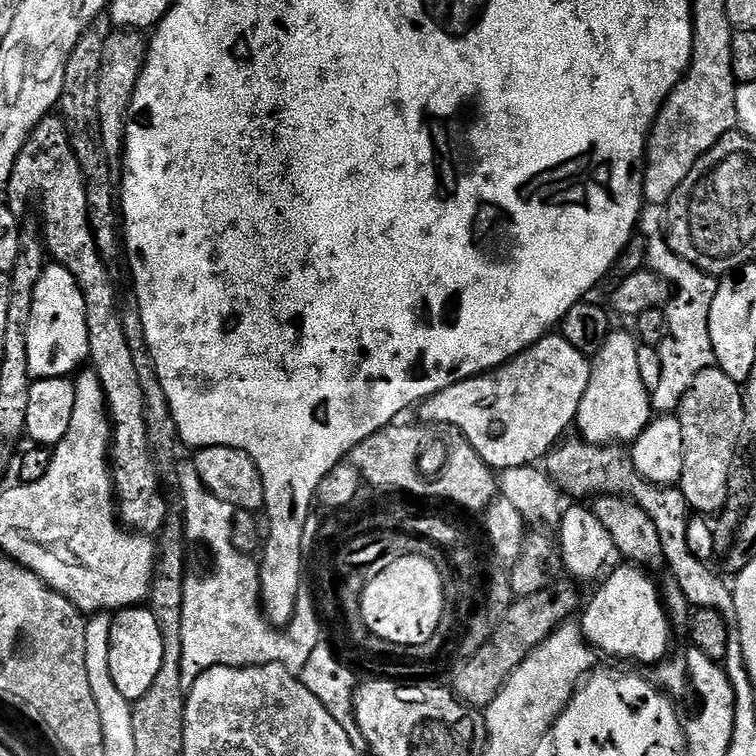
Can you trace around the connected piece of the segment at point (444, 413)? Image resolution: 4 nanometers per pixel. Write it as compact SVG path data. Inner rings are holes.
M549 334L536 344L531 344L525 352L519 352L507 364L501 364L498 370L474 376L471 380L463 380L429 396L419 405L419 419L426 424L448 424L457 428L468 439L470 446L474 446L484 463L493 470L535 465L561 443L565 435L563 432L575 425L578 406L582 406L586 386L590 386L591 373L592 362L589 357L574 350L574 346L570 346L564 336Z

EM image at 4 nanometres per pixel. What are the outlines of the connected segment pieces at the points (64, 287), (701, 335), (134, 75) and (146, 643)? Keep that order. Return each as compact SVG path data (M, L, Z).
M49 263L42 278L38 278L38 286L34 286L30 330L26 338L26 358L30 362L30 374L38 380L71 377L81 367L79 364L88 360L89 350L86 302L82 290L74 274L70 274L66 266Z
M645 203L640 211L638 234L646 242L646 268L656 273L665 281L676 283L676 293L671 293L666 307L663 309L667 335L659 345L662 358L662 382L658 382L658 390L650 393L652 407L657 413L672 414L677 411L694 378L702 374L702 370L713 367L716 363L714 350L710 342L710 306L714 306L714 294L718 294L717 277L708 272L698 270L686 258L674 254L670 250L670 242L666 235L666 208L662 204Z
M112 30L112 33L104 36L102 74L98 78L98 126L102 130L102 146L112 162L119 161L124 154L130 102L144 69L149 43L149 37L140 30Z
M133 606L119 609L112 616L110 626L110 678L122 693L122 698L136 701L154 686L158 670L162 667L162 630L154 618L151 607Z

